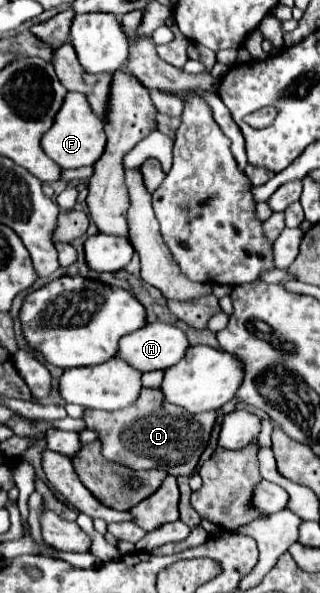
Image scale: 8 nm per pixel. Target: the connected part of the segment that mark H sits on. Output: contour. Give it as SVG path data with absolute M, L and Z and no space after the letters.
M154 322L124 336L118 356L142 372L166 370L182 360L188 346L188 338L180 328L166 322Z

